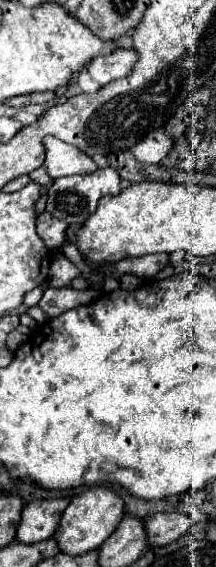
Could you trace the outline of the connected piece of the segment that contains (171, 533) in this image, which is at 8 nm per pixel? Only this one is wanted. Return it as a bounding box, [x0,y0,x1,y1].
[145,512,193,548]

